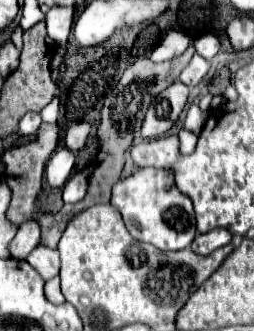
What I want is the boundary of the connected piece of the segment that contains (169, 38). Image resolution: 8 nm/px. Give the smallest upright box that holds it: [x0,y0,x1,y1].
[150,28,190,63]

